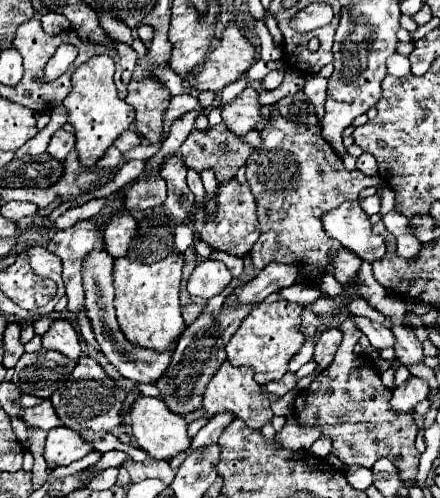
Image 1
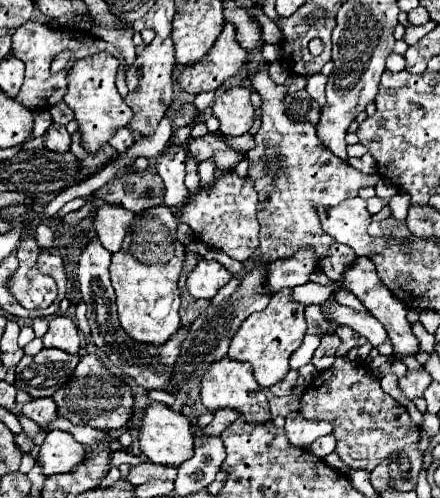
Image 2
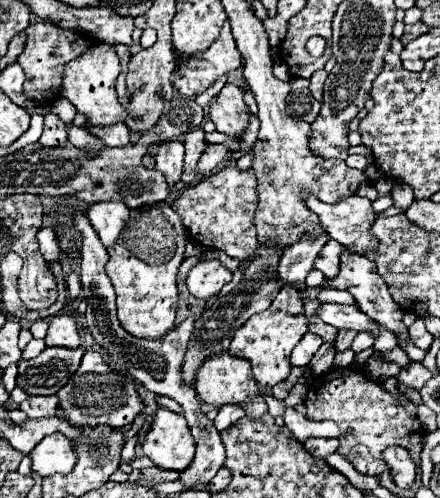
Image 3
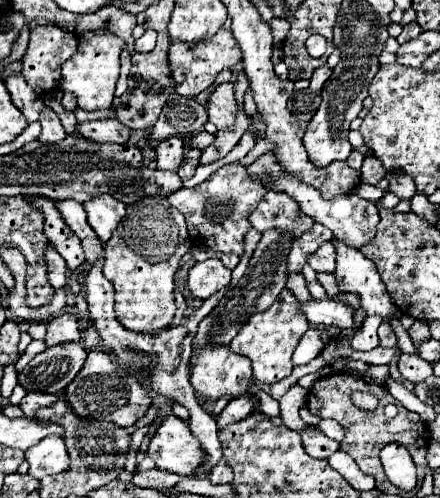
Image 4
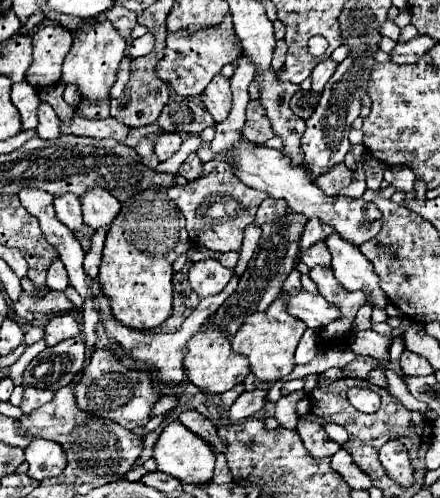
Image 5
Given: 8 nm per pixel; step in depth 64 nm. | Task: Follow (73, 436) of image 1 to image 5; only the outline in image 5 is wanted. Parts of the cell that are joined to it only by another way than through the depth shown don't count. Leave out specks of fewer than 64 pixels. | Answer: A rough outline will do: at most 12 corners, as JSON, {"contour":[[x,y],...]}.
{"contour":[[36,438],[24,452],[28,476],[58,476],[68,464],[62,446]]}

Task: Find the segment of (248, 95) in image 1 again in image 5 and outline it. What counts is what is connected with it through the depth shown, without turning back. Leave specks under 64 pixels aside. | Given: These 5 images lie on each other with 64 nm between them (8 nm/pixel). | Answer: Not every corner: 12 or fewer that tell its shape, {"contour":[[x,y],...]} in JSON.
{"contour":[[216,74],[202,92],[204,108],[224,122],[232,108],[230,80]]}

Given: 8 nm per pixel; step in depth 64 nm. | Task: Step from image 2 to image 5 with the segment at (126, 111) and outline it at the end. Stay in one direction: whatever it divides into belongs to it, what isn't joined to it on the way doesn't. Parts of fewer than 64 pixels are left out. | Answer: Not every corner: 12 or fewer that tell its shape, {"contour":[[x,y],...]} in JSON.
{"contour":[[110,22],[72,32],[62,82],[110,100],[126,40]]}

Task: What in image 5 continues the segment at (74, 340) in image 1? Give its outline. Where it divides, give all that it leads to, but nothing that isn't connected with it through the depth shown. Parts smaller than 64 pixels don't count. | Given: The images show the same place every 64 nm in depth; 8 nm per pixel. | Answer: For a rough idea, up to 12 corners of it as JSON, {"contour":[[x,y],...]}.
{"contour":[[60,314],[48,322],[46,344],[80,336],[72,314]]}

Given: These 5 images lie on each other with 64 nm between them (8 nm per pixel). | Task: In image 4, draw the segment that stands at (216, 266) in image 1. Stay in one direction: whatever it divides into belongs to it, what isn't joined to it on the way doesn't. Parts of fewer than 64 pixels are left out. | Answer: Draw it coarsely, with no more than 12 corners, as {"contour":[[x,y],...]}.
{"contour":[[220,260],[196,262],[188,274],[192,296],[206,300],[230,284]]}

